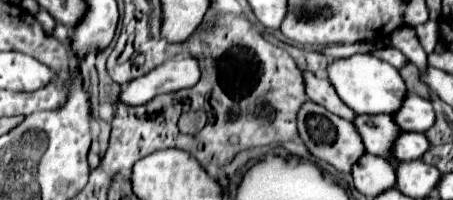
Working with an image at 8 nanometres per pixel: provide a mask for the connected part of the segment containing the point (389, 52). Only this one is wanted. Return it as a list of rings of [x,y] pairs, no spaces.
[[[386,46],[386,48],[382,48],[382,50],[374,50],[374,52],[370,52],[372,56],[376,56],[378,60],[384,60],[384,62],[388,62],[388,64],[392,64],[394,68],[402,68],[404,66],[404,62],[406,62],[406,58],[404,58],[404,54],[400,52],[400,50],[396,50],[396,48],[392,48],[392,46]]]

